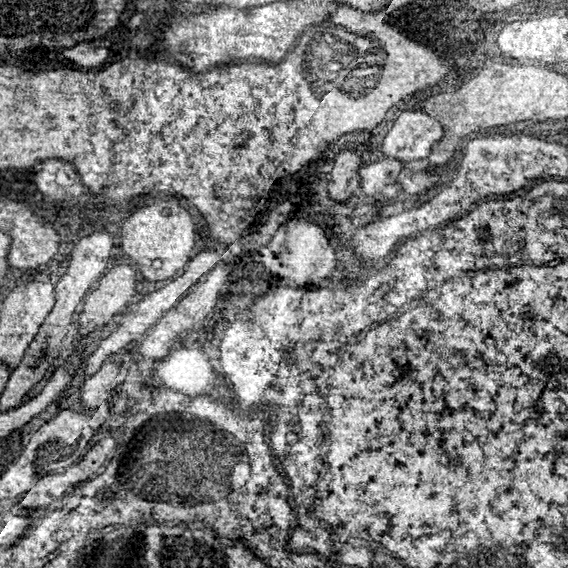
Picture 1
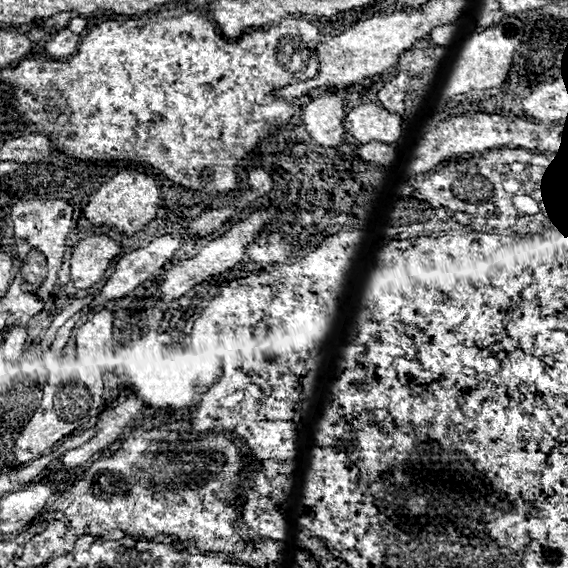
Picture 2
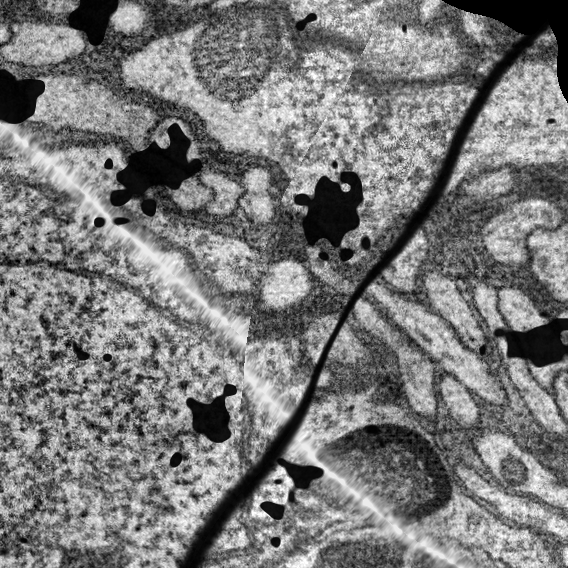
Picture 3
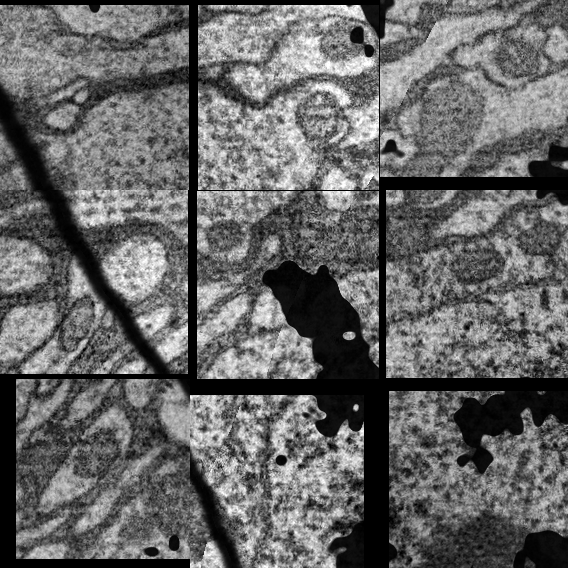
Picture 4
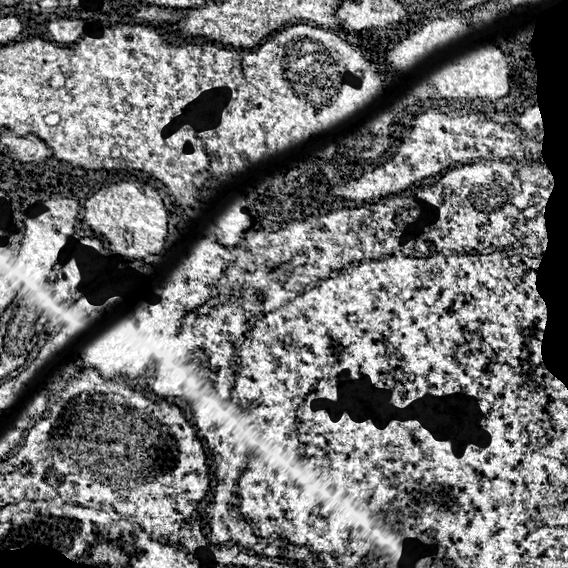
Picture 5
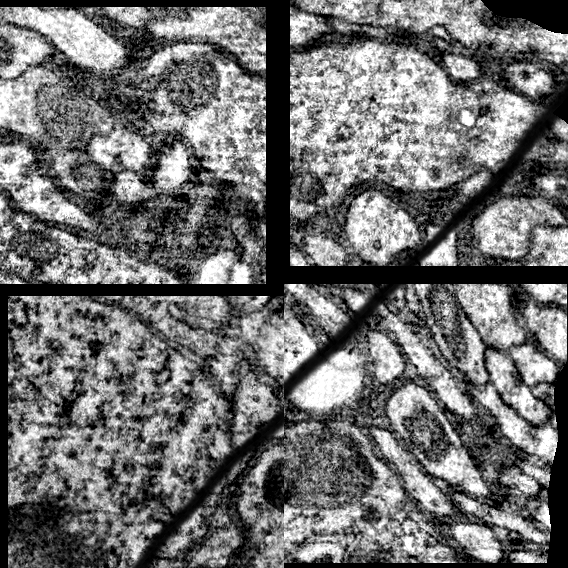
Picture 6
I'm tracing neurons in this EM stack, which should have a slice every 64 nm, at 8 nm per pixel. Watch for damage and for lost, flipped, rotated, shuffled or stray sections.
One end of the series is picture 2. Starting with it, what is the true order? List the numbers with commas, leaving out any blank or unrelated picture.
2, 4, 6, 5, 1, 3

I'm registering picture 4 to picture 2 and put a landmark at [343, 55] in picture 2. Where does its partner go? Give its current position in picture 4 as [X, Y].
[363, 116]

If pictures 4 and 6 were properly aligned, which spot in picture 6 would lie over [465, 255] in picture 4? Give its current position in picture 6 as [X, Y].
[44, 238]

